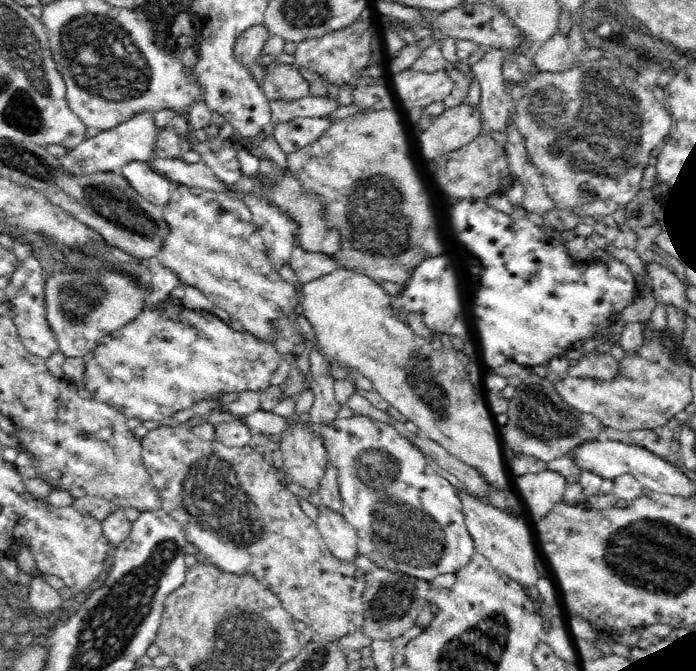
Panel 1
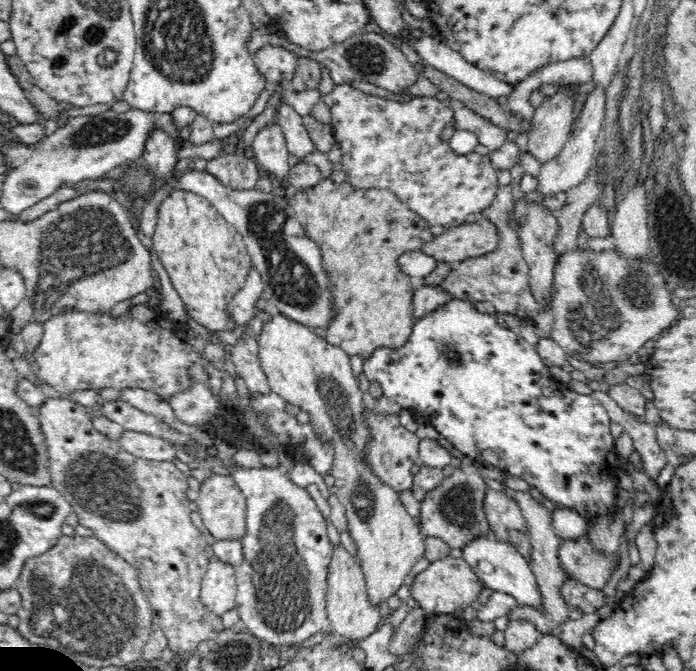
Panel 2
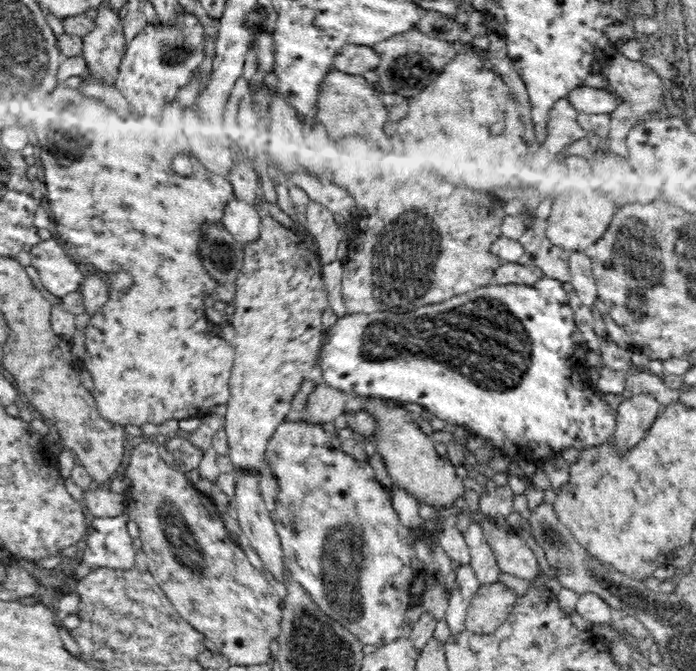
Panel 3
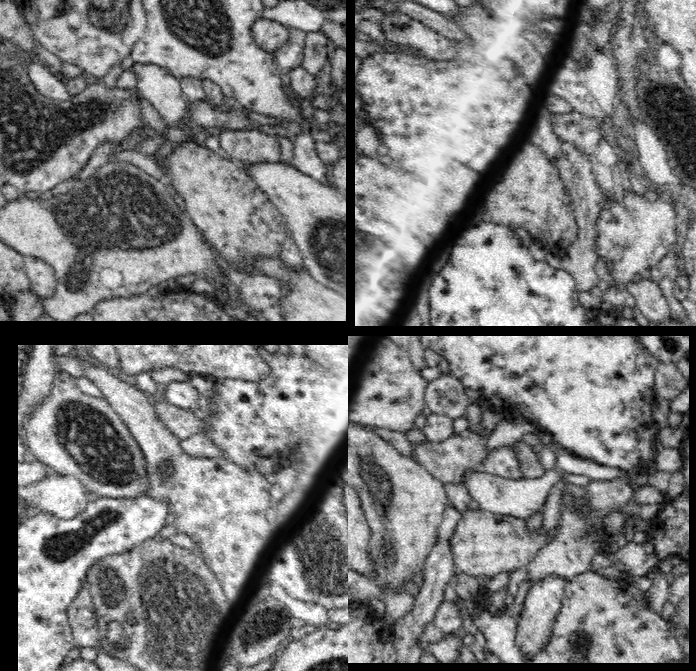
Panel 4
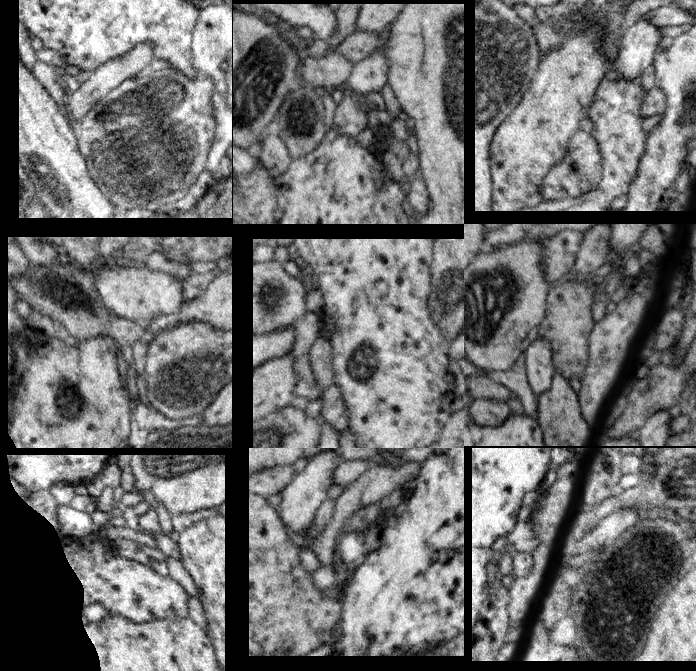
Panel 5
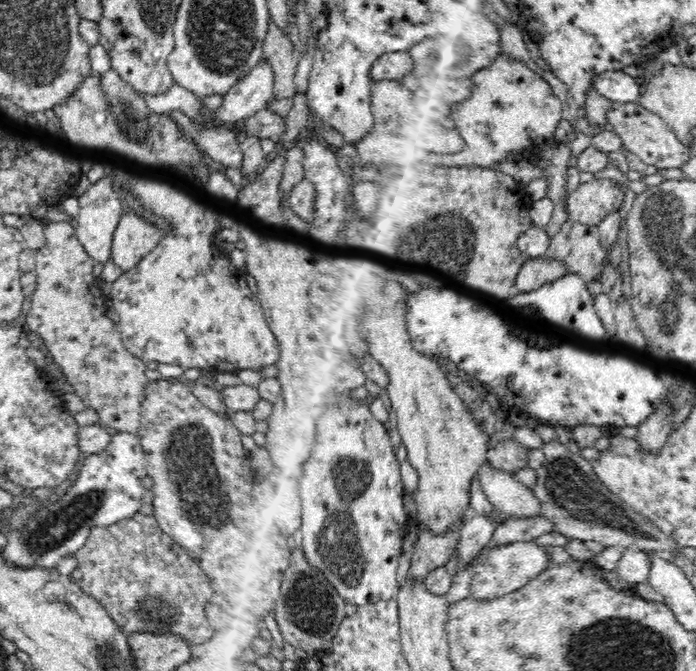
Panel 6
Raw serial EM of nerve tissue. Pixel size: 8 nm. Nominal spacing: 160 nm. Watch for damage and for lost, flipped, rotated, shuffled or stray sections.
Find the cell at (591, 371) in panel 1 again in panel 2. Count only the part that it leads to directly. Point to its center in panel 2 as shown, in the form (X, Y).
(544, 540)

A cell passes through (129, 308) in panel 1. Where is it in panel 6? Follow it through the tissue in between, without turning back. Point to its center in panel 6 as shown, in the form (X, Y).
(132, 241)

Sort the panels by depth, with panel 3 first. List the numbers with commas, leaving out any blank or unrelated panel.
3, 6, 1, 2, 4, 5

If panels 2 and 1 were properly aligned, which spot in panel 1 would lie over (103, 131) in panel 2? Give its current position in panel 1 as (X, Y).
(63, 161)

